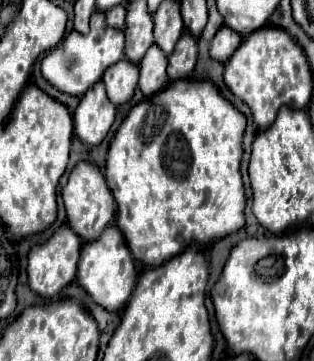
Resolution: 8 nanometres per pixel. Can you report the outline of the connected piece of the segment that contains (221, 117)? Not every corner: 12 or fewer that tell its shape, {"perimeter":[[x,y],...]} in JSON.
{"perimeter":[[179,79],[117,129],[105,181],[157,267],[245,225],[245,115]]}

